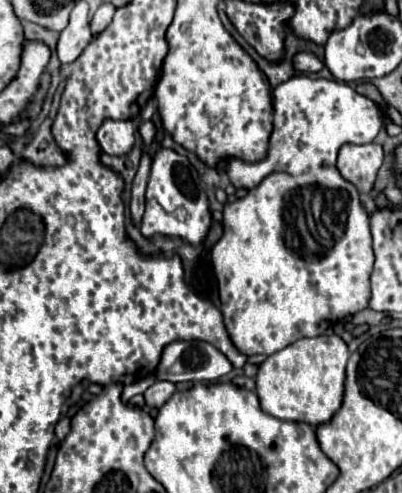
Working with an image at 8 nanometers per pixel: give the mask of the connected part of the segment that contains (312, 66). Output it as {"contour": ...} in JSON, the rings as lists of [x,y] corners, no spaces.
{"contour":[[[299,52],[297,56],[295,56],[295,68],[299,70],[299,72],[319,72],[319,70],[323,70],[325,68],[325,64],[323,64],[323,60],[319,60],[315,54],[311,54],[311,52]]]}

